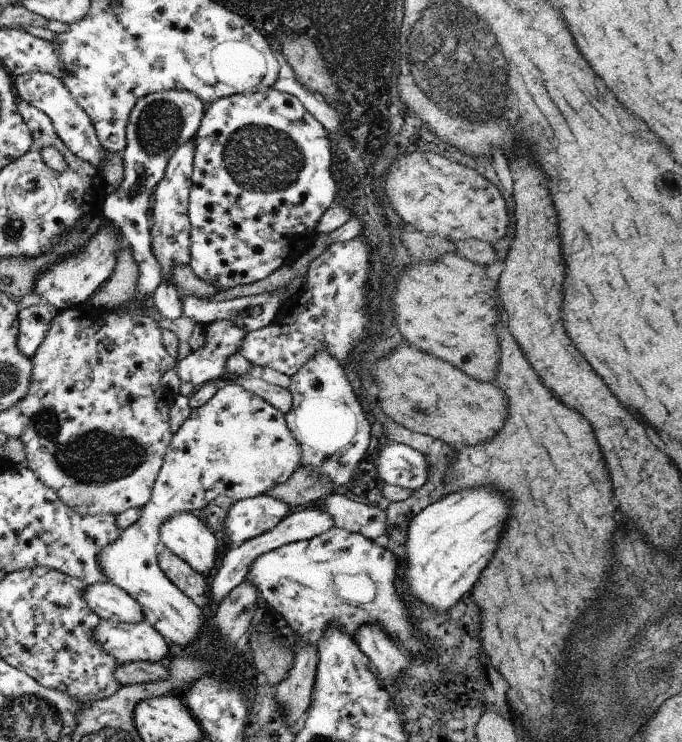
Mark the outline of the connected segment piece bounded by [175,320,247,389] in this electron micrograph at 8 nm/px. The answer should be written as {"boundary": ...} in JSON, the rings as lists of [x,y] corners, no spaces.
{"boundary":[[[214,320],[203,328],[205,346],[192,351],[175,367],[180,382],[189,382],[195,389],[216,378],[227,377],[226,362],[232,354],[238,353],[247,334],[228,320]]]}

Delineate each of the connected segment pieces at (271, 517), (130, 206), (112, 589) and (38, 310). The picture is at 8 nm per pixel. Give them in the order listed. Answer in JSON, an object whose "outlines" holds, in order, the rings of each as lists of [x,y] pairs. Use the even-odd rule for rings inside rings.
{"outlines":[[[[268,494],[236,501],[225,520],[224,534],[232,547],[238,547],[252,538],[273,530],[292,509]]],[[[168,90],[168,92],[148,94],[148,96],[140,98],[134,108],[132,108],[126,132],[126,148],[122,152],[124,180],[120,182],[120,186],[114,192],[108,194],[102,206],[102,217],[114,222],[114,225],[121,231],[125,241],[132,248],[132,256],[134,256],[139,269],[136,296],[132,300],[128,300],[124,306],[114,308],[113,310],[118,312],[118,314],[143,314],[142,308],[148,304],[147,301],[150,301],[156,288],[162,284],[162,280],[166,280],[162,268],[158,264],[158,260],[151,252],[152,234],[150,234],[150,230],[152,230],[152,224],[149,214],[152,208],[153,188],[164,178],[164,172],[166,172],[166,166],[168,166],[172,154],[182,144],[186,144],[186,142],[194,139],[198,128],[200,128],[200,122],[204,117],[206,107],[202,100],[192,92],[186,90]]],[[[108,582],[88,584],[84,588],[82,598],[100,619],[126,623],[141,622],[144,619],[138,602],[114,584]]],[[[45,301],[19,312],[16,344],[24,356],[31,358],[36,353],[58,314],[59,311]]]]}

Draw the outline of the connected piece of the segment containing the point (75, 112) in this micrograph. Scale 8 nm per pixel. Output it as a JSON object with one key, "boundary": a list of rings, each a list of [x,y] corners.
{"boundary":[[[42,72],[25,73],[16,78],[13,87],[17,97],[22,98],[28,104],[32,104],[32,106],[44,112],[48,118],[51,118],[52,131],[62,139],[62,142],[68,146],[74,156],[102,171],[102,160],[104,160],[108,150],[100,144],[90,116],[76,103],[62,81],[52,76],[52,74]]]}

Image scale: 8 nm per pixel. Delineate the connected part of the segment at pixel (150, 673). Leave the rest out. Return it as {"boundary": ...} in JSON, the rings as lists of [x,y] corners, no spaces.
{"boundary":[[[165,661],[118,664],[114,670],[114,678],[121,686],[134,684],[147,684],[148,682],[160,682],[170,678],[166,670]]]}

